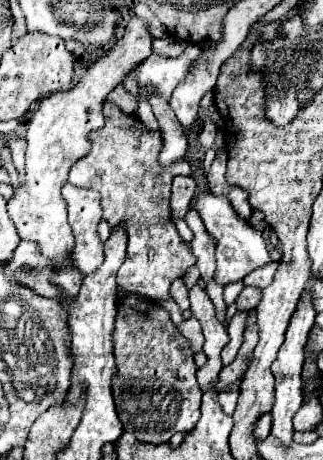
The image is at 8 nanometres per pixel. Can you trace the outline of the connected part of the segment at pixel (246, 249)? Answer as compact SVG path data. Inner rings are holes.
M200 195L194 201L194 207L198 211L198 215L202 217L206 231L216 237L216 259L218 259L218 269L216 269L216 281L222 285L228 285L232 281L242 281L248 273L272 263L270 253L266 249L266 243L260 235L260 231L256 231L246 219L238 217L238 213L232 209L230 201L226 201L224 197L214 197L214 195Z

